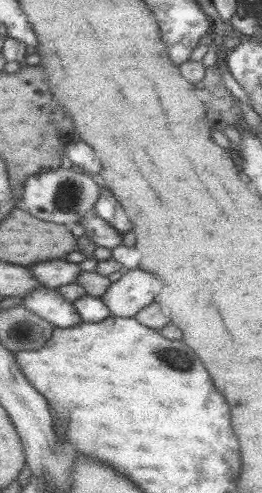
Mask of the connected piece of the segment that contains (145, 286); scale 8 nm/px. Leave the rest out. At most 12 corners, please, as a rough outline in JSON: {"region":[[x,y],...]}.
{"region":[[128,269],[99,296],[112,316],[133,318],[160,280]]}

